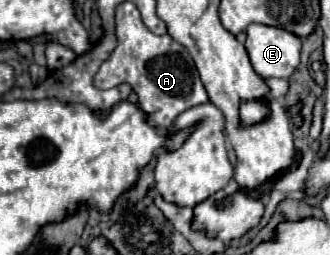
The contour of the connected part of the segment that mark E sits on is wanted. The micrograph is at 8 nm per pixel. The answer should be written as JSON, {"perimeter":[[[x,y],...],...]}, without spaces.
{"perimeter":[[[249,25],[245,49],[257,75],[261,75],[263,79],[289,79],[299,65],[301,39],[291,37],[291,33],[287,33],[285,29]]]}

